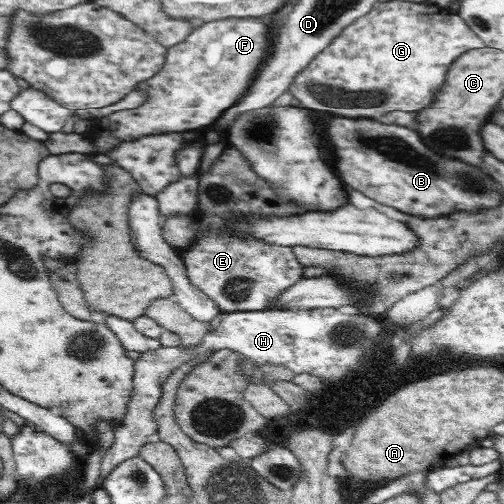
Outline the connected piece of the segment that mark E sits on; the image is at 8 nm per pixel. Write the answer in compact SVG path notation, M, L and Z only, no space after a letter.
M210 232L210 236L198 240L198 244L191 245L190 249L187 249L185 254L181 257L186 273L188 274L188 280L196 287L199 288L208 298L211 298L220 307L220 310L224 314L228 312L254 312L262 311L271 308L273 303L278 300L278 296L288 290L291 285L296 284L298 281L305 278L305 268L299 263L298 258L293 254L291 247L278 246L276 243L263 243L263 240L248 239L243 240L242 236L227 236L226 232L222 232L222 236L219 236L219 232Z

